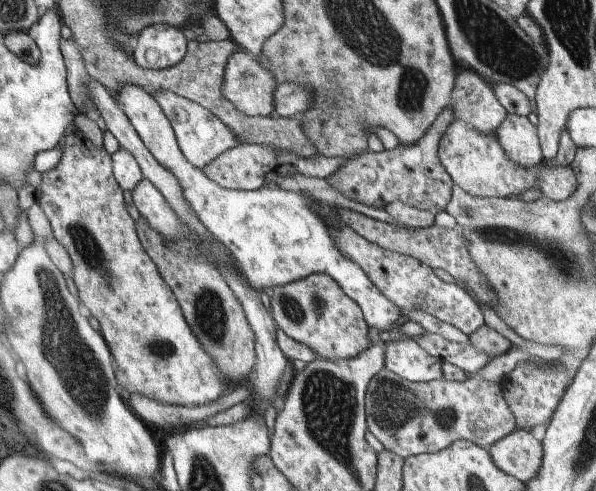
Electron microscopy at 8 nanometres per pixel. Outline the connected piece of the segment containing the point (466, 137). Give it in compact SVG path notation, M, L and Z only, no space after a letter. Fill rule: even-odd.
M456 119L445 128L437 147L437 156L454 186L481 198L512 198L520 191L538 185L542 196L557 202L569 198L577 186L568 166L557 166L550 169L542 168L541 163L531 168L515 166L504 155L494 135L478 134Z

